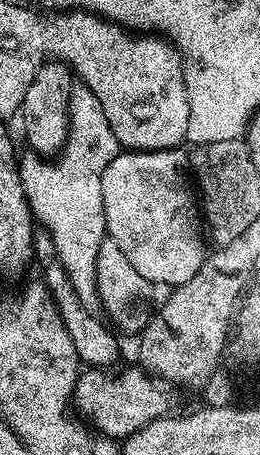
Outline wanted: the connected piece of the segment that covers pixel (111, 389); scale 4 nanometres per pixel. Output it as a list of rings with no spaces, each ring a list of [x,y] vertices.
[[[89,367],[78,376],[77,385],[73,389],[73,401],[75,409],[85,417],[93,420],[93,425],[98,430],[98,434],[104,435],[110,439],[124,439],[142,425],[148,425],[149,422],[156,420],[157,417],[166,416],[165,397],[156,389],[154,378],[146,374],[145,370],[140,367],[134,369],[125,369],[118,377],[112,377],[112,372],[106,371],[101,367]]]

